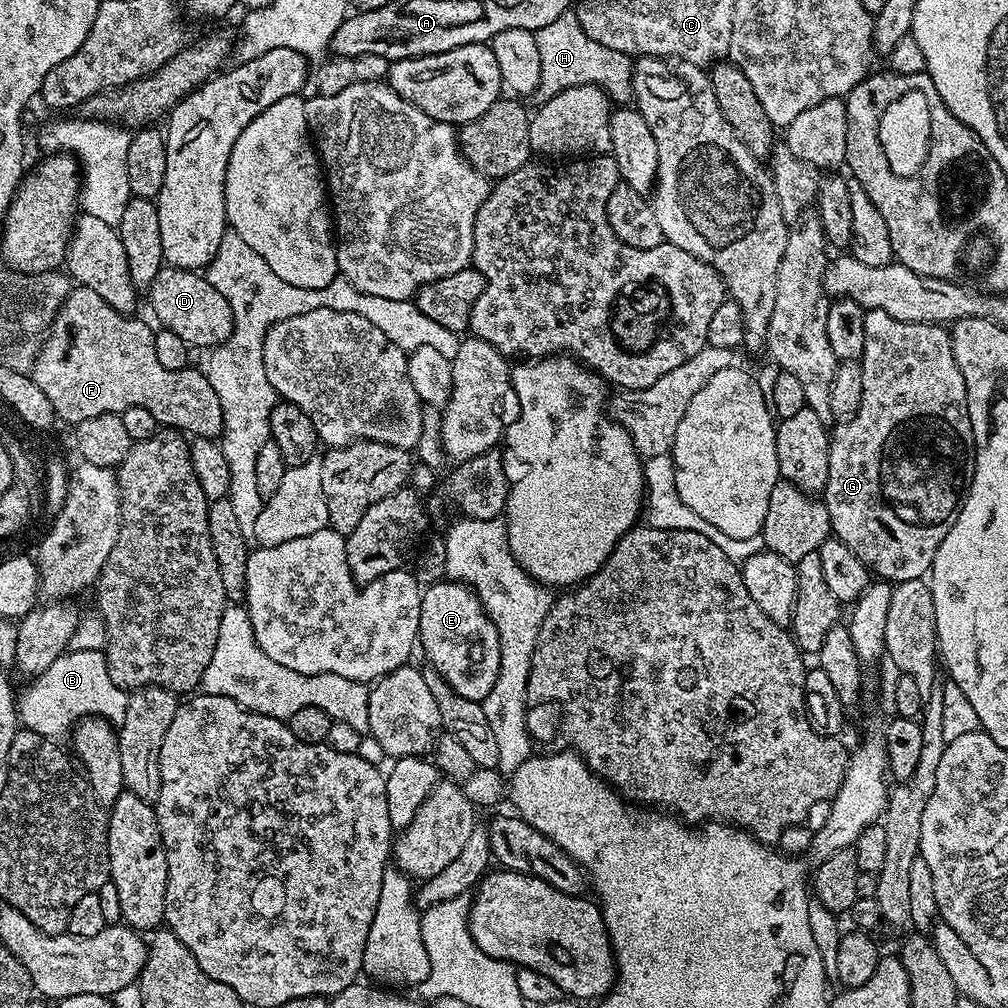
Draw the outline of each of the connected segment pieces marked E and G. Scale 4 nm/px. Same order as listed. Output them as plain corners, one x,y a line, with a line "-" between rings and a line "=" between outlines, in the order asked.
447,578
429,584
420,593
419,647
427,663
462,698
483,702
498,679
498,630
486,614
482,602
467,584
=
881,308
867,309
864,321
866,322
866,346
858,361
862,370
862,402
855,416
841,419
831,429
828,441
830,478
824,487
822,499
830,514
835,539
850,546
850,550
854,550
854,554
858,554
860,561
868,567
869,573
876,575
877,572
880,575
877,577
881,581
898,585
911,580
923,580
931,573
934,554
938,554
938,546
942,546
942,538
950,534
950,526
954,526
968,493
976,465
976,443
974,442
974,430
970,426
966,382
962,378
962,370
958,370
958,362
954,362
949,329
939,324
902,322
898,318
890,318
890,314
886,314

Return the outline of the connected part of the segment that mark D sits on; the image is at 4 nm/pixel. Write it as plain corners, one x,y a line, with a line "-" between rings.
161,268
158,278
154,278
146,296
152,303
152,312
160,319
160,328
169,328
182,338
193,349
206,348
212,350
217,345
227,342
235,328
235,314
230,308
230,302
210,286
207,275
186,268

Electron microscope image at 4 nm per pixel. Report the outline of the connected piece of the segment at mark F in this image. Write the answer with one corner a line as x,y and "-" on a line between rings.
73,287
64,300
60,312
52,321
52,327
40,345
36,365
31,370
31,377
38,382
42,394
50,398
57,417
69,426
86,422
86,418
98,418
98,414
117,414
126,411
130,406
146,406
154,414
157,425
168,430
175,430
195,438
201,436
207,440
216,440
224,431
224,400
208,381
207,375
195,366
182,370
166,370
158,363
158,353
154,350
156,332
148,324
143,324
132,314
114,310
110,302
102,302
102,297
94,294
89,288

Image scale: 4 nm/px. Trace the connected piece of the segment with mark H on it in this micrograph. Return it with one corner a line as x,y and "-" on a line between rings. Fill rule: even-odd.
575,11
563,12
557,20
550,22
550,26
537,28
535,35
541,59
541,80
534,93
537,101
554,98
567,88
596,84
604,89
617,105
628,106
633,103
633,57
618,50
610,50
610,46
602,46
602,42
594,42
594,38
590,38
590,34
582,30

